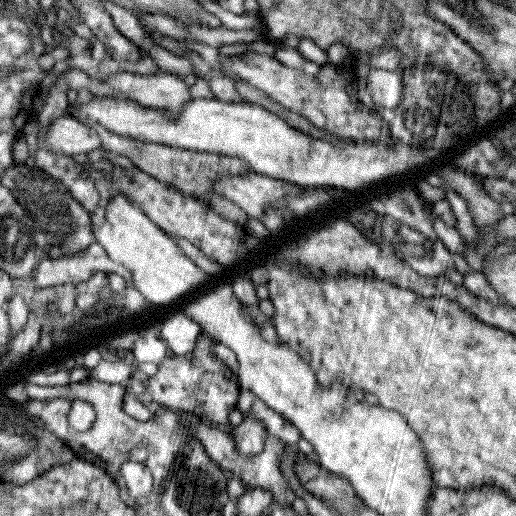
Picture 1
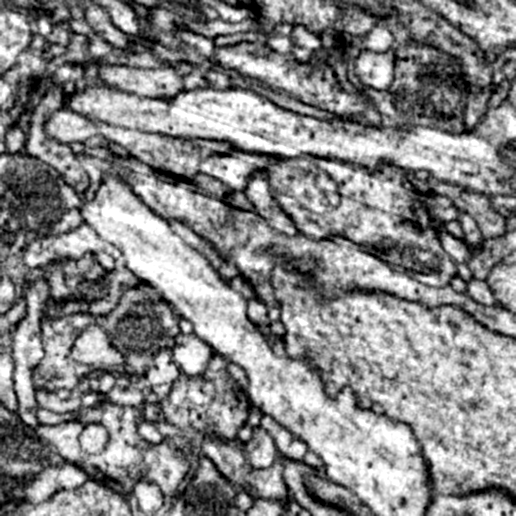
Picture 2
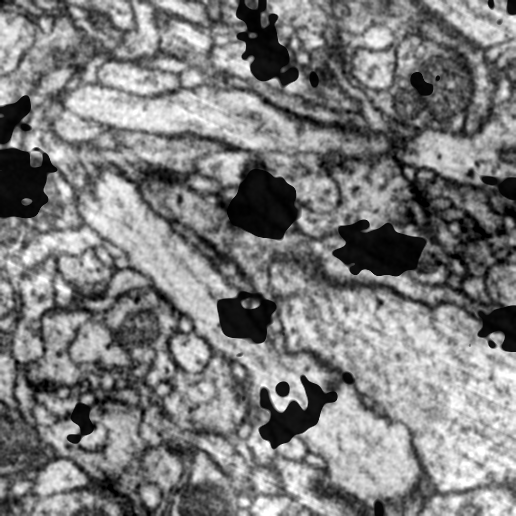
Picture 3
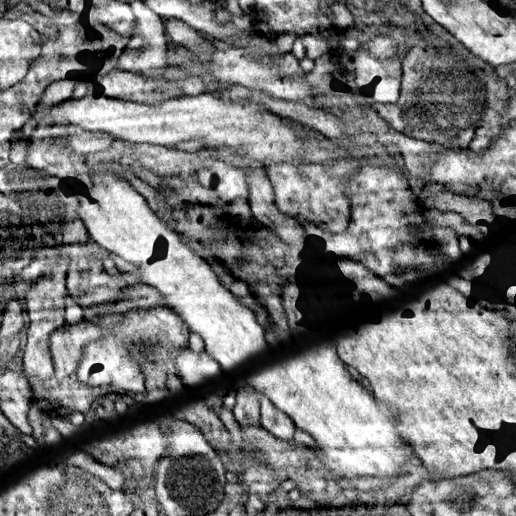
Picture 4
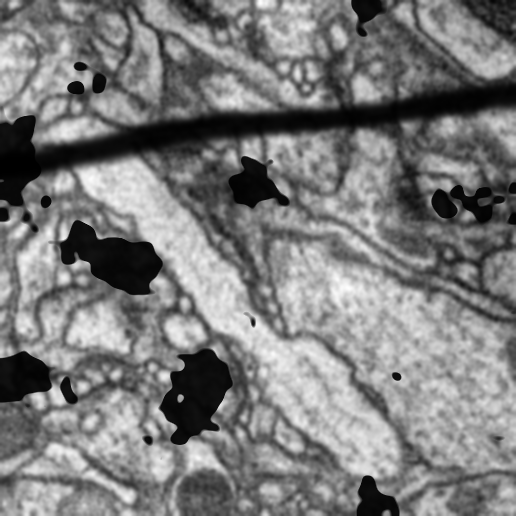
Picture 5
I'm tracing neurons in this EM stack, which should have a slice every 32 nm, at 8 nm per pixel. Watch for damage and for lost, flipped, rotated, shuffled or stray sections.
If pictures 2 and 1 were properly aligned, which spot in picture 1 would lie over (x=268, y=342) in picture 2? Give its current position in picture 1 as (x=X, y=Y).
(x=257, y=321)

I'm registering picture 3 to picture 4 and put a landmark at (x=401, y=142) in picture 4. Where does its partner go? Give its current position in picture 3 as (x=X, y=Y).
(x=394, y=129)

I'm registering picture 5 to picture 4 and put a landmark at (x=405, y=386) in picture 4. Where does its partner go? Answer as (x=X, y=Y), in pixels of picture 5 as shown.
(x=417, y=399)

